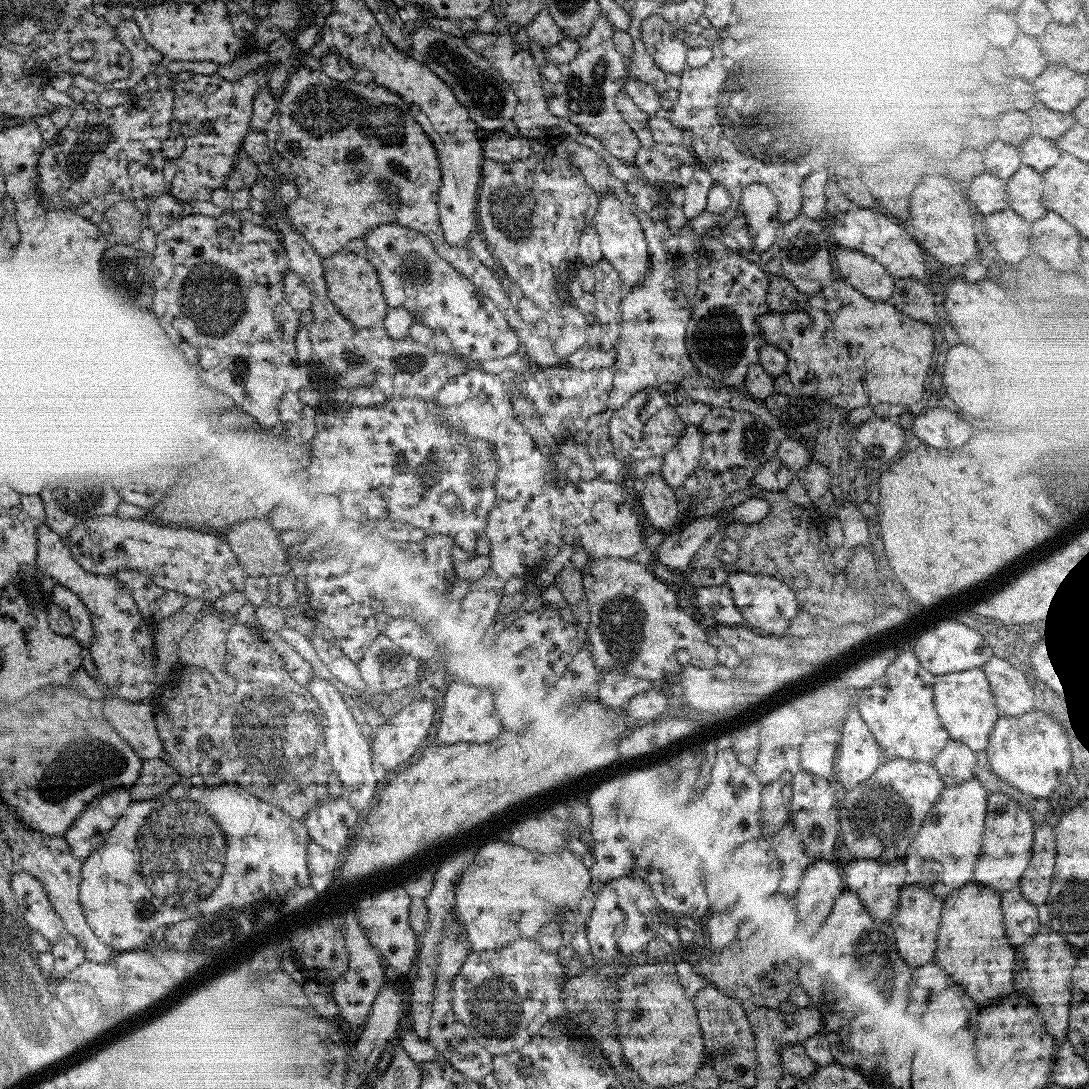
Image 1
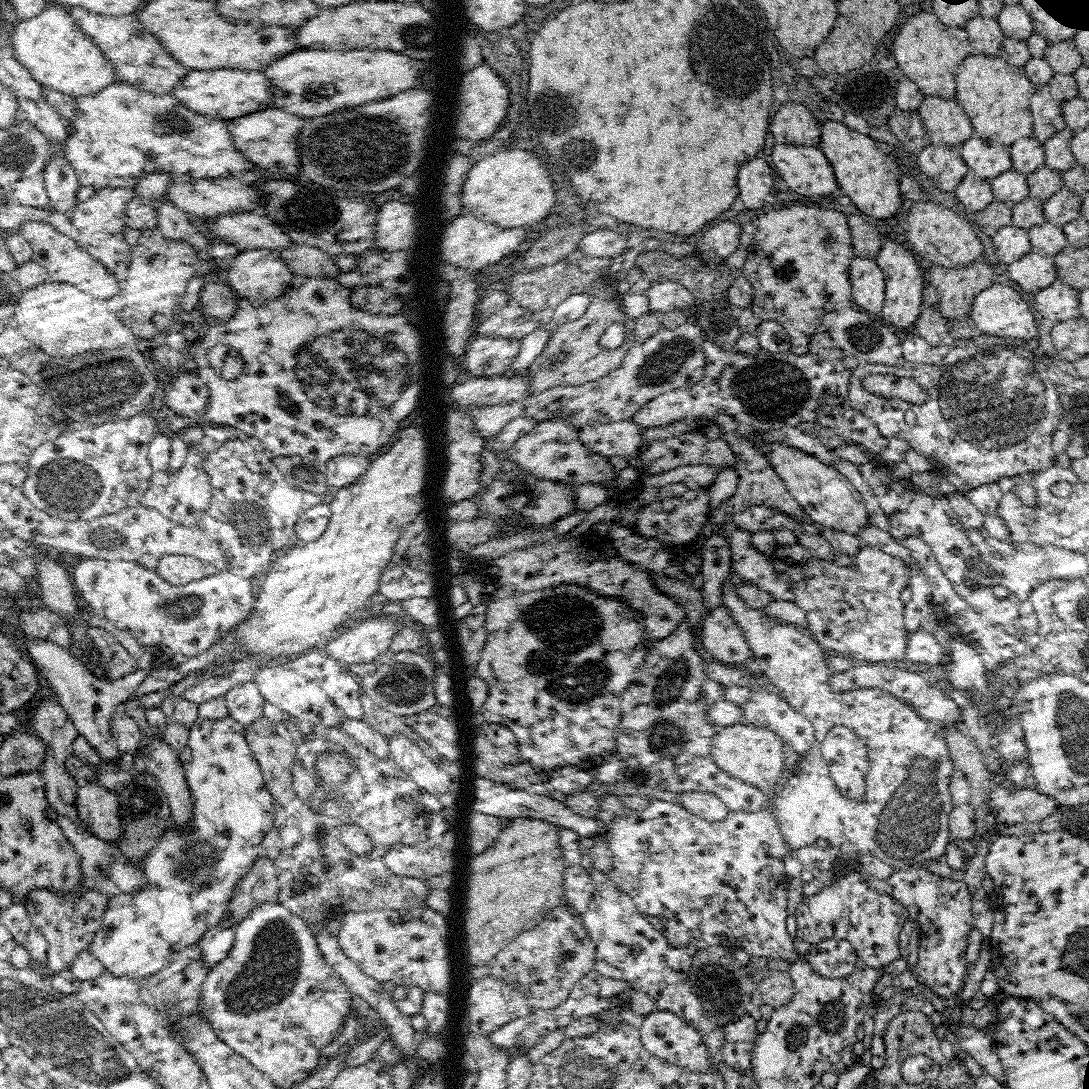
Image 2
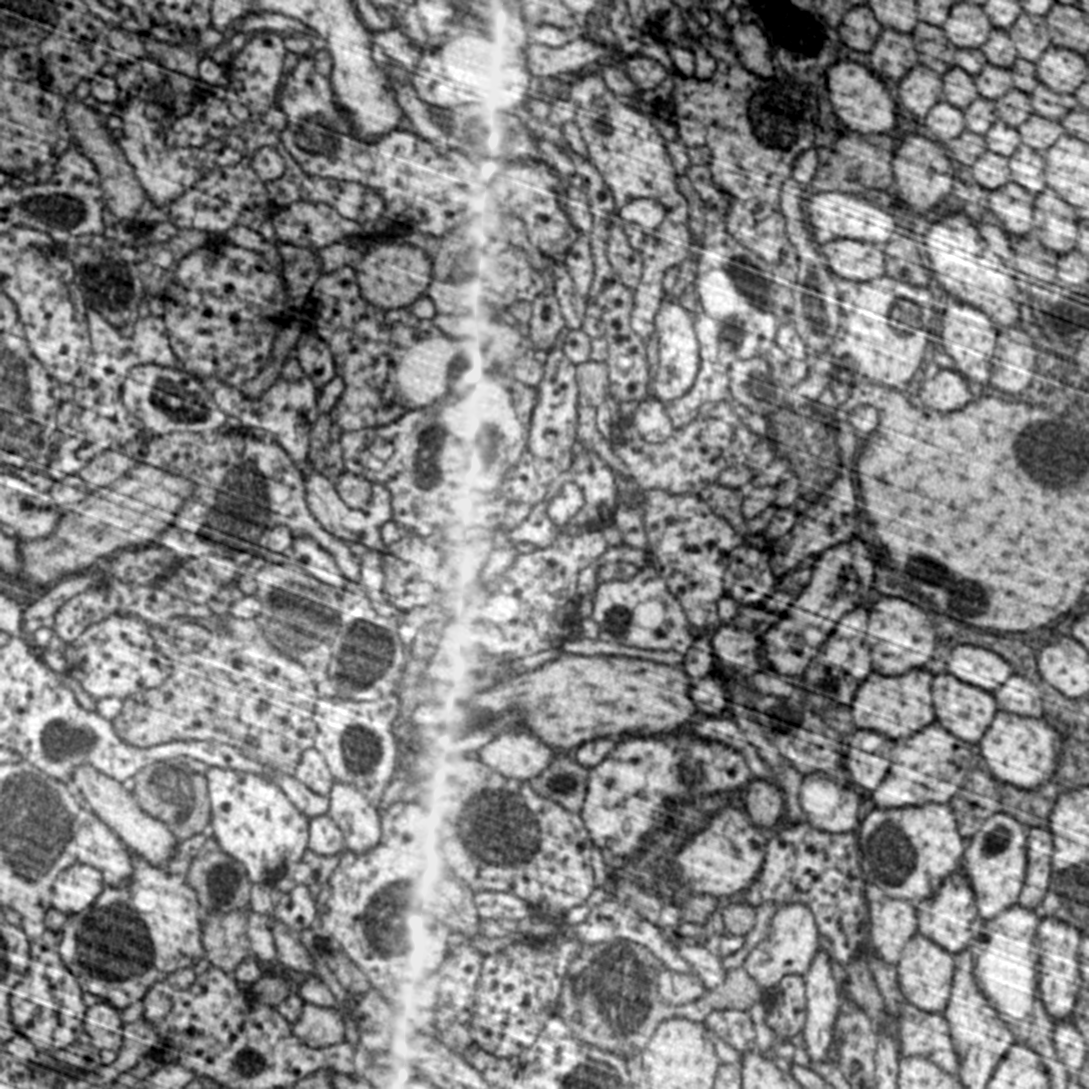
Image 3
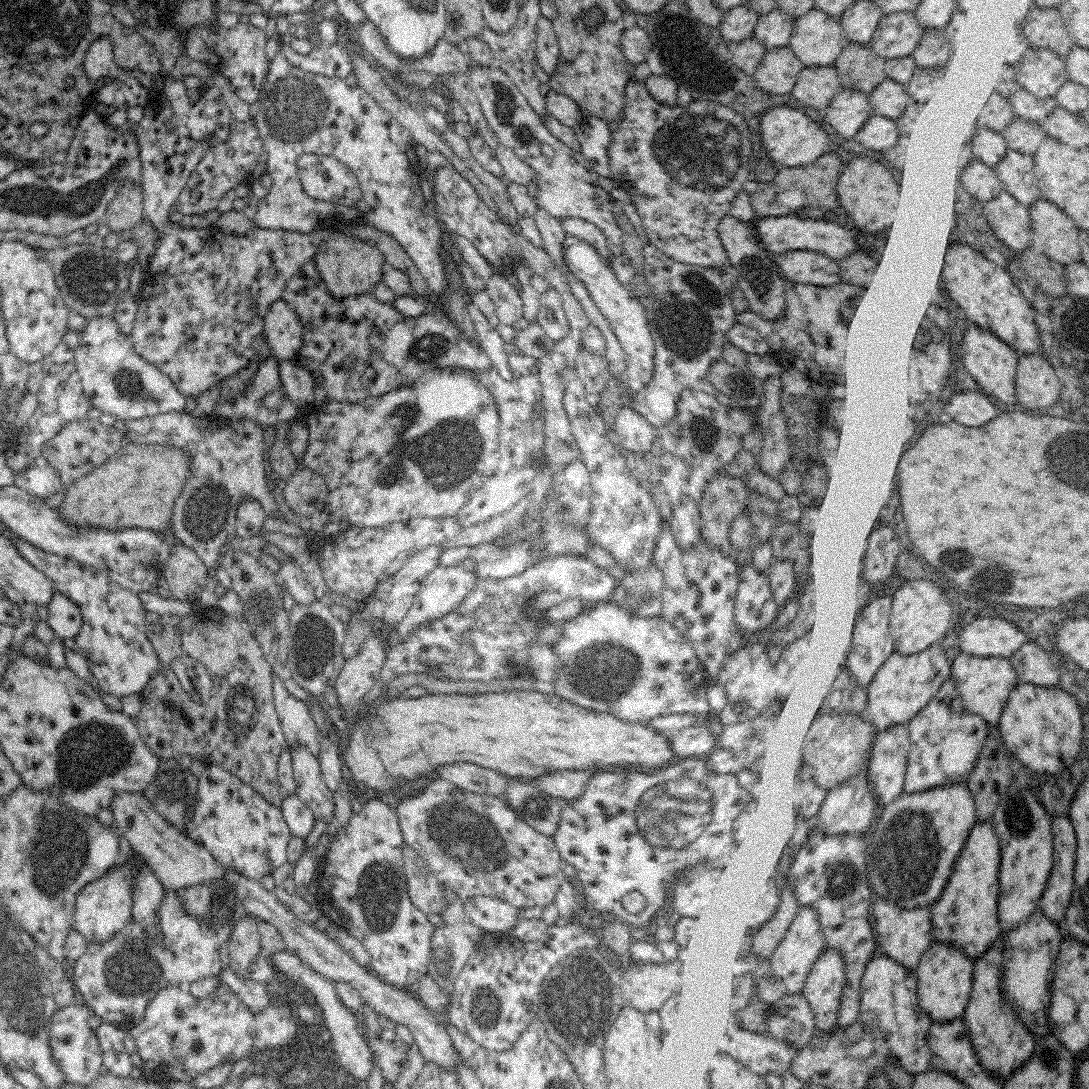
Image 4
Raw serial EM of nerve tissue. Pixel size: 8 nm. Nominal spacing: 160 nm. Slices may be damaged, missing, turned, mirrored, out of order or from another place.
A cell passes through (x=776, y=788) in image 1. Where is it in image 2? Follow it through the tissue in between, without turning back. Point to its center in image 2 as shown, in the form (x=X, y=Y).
(x=307, y=260)

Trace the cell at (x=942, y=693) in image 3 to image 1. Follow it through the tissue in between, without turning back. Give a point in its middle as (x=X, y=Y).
(x=965, y=703)

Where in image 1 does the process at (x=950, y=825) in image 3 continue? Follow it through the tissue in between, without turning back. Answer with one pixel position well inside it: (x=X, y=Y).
(x=879, y=820)

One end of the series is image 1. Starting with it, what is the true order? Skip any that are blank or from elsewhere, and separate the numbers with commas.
1, 2, 4, 3

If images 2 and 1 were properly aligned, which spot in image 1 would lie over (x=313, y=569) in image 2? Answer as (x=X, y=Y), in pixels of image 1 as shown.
(x=497, y=791)

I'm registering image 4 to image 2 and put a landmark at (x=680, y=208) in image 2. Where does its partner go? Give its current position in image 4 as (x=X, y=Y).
(x=930, y=474)

